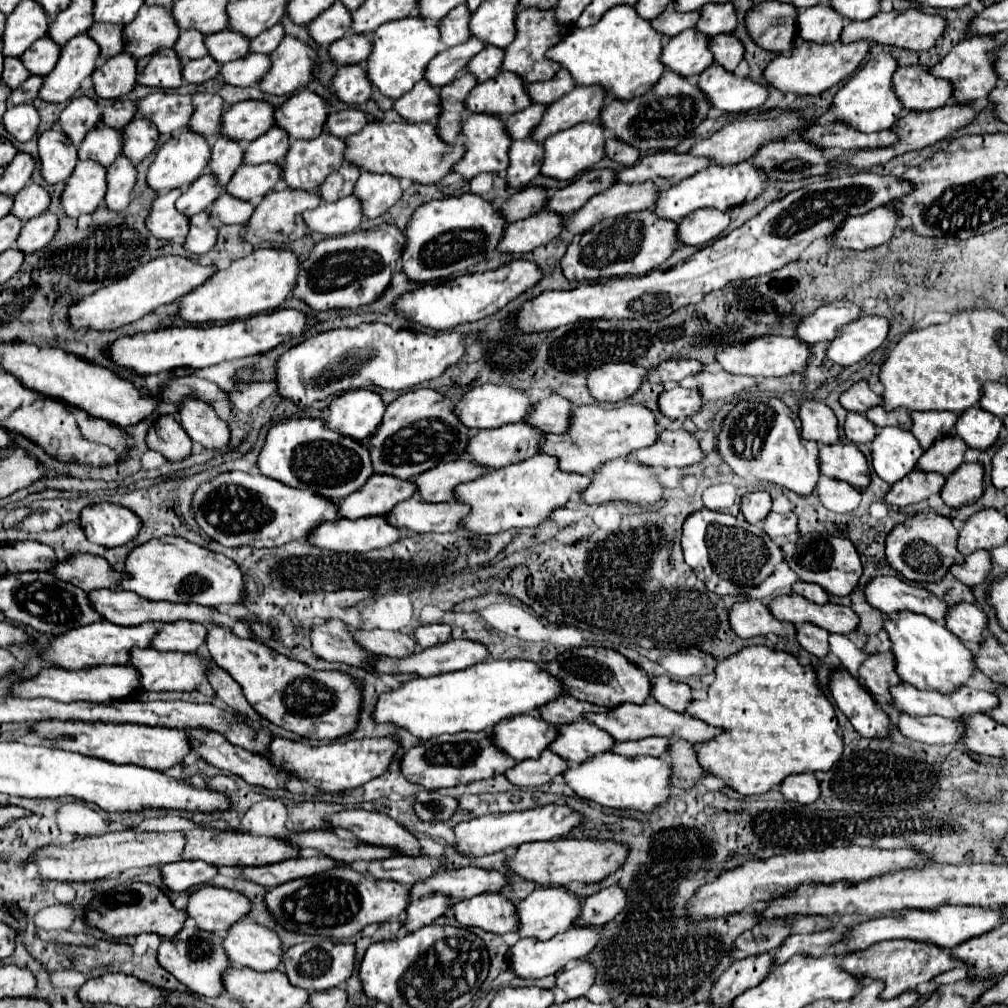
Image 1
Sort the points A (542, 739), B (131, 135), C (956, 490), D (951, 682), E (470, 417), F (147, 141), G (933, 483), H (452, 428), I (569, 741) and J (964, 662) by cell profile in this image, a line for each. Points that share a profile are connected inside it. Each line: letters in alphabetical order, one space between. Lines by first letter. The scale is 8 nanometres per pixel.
A
B F
C
D J
E
G
H
I

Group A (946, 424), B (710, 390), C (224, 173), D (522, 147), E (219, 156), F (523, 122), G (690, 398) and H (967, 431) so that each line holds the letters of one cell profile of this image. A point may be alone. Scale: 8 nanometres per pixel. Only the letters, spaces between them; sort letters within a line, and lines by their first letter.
A
B
C E
D
F
G
H

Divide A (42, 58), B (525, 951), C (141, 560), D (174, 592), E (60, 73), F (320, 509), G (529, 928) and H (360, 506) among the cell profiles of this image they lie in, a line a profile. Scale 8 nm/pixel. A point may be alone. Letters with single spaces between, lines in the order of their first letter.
A
B
C D
E
F
G
H

